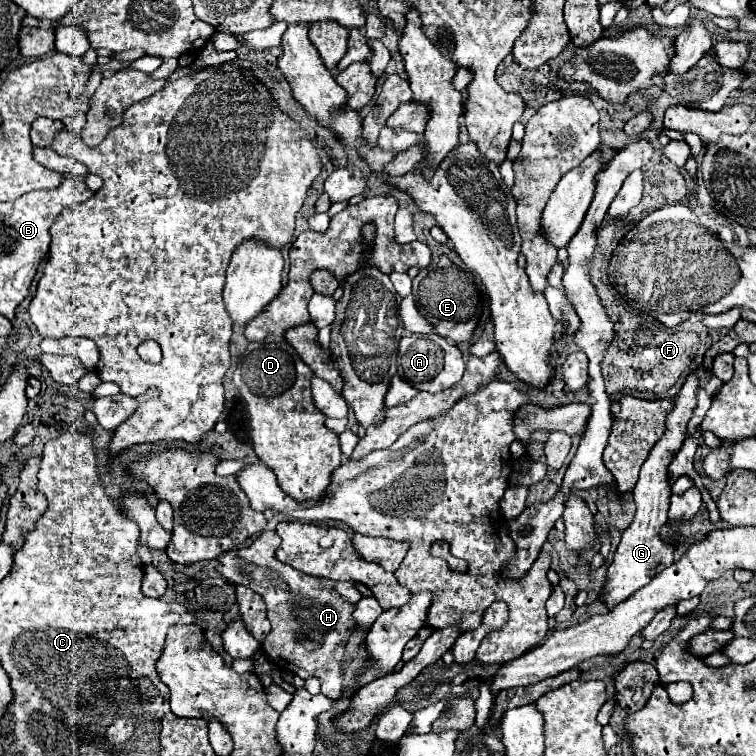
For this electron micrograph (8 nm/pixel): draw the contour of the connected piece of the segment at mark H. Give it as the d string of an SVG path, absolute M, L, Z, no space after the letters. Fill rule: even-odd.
M264 530L248 548L224 552L218 558L218 572L234 584L252 588L266 602L266 616L272 624L272 630L264 640L264 652L270 662L278 670L296 674L302 680L316 676L322 684L322 694L332 700L340 700L344 698L346 688L342 678L342 660L348 638L356 626L352 618L356 604L344 600L336 590L328 592L326 588L320 588L320 578L308 576L288 564L282 564L276 558L278 546L280 536L274 530ZM296 636L308 636L308 640L316 640L320 648L316 652L308 652L304 646L300 646Z

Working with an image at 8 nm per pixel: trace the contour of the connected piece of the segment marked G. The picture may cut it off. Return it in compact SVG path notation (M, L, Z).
M696 370L688 374L684 386L680 388L674 408L668 414L666 432L664 436L654 444L652 452L648 454L648 460L640 468L640 478L636 482L634 500L636 500L636 516L634 522L624 530L622 540L614 552L614 560L608 566L608 582L604 586L604 602L608 608L614 608L622 602L622 596L632 596L636 590L646 586L658 572L668 568L674 558L674 546L664 544L660 538L660 528L668 522L668 508L670 508L670 482L668 482L668 466L674 460L676 452L682 448L682 442L686 438L686 424L692 416L692 410L696 408L696 396L698 396L698 376Z

